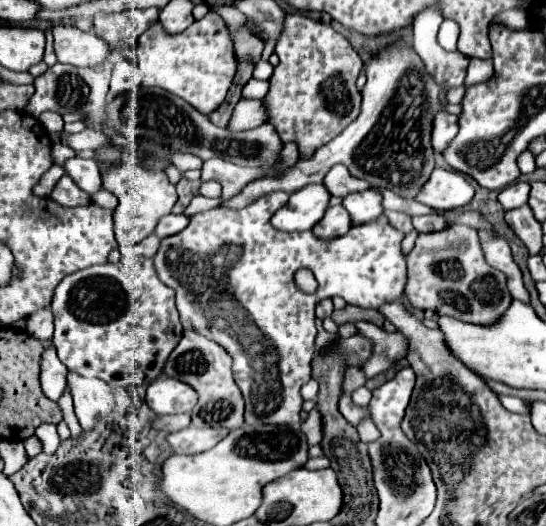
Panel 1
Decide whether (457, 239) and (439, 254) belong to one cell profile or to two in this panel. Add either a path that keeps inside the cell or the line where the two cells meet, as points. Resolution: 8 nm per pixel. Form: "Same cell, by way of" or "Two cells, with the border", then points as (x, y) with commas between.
Same cell, by way of (452, 252)

